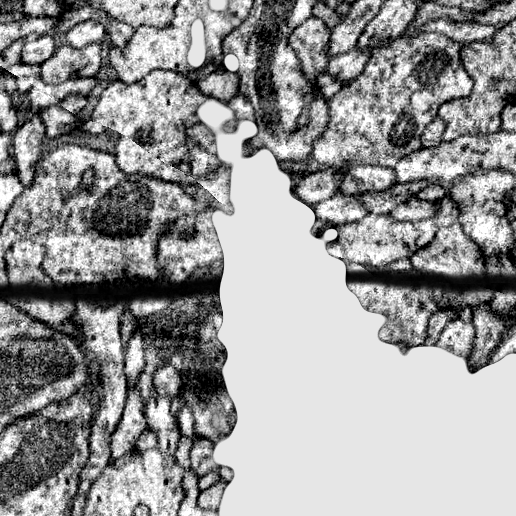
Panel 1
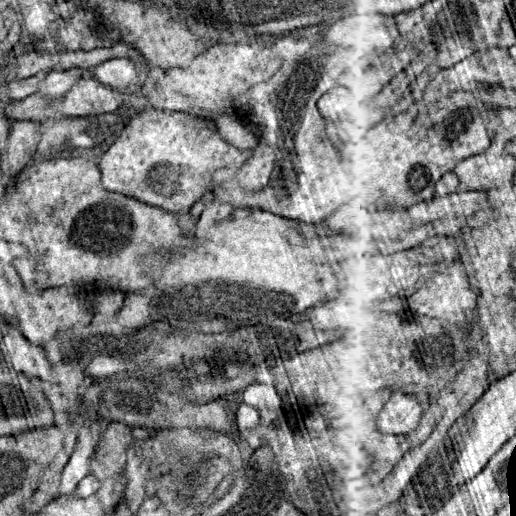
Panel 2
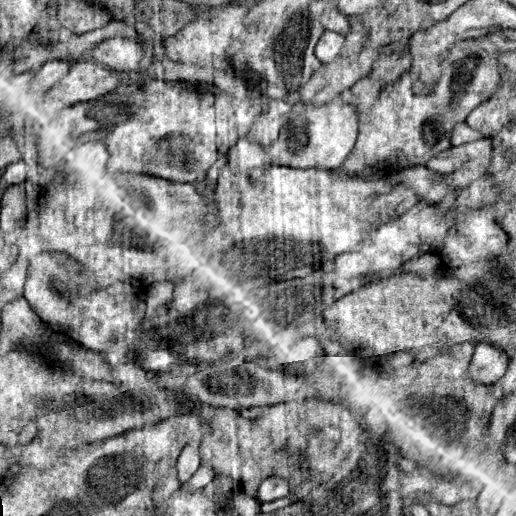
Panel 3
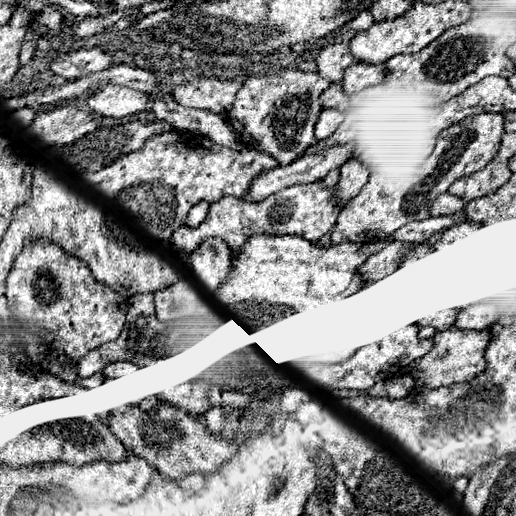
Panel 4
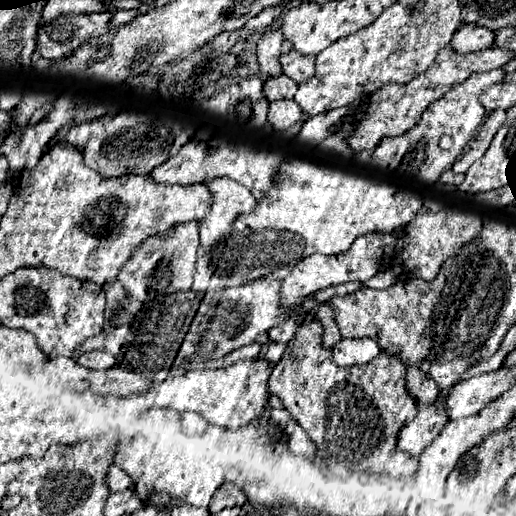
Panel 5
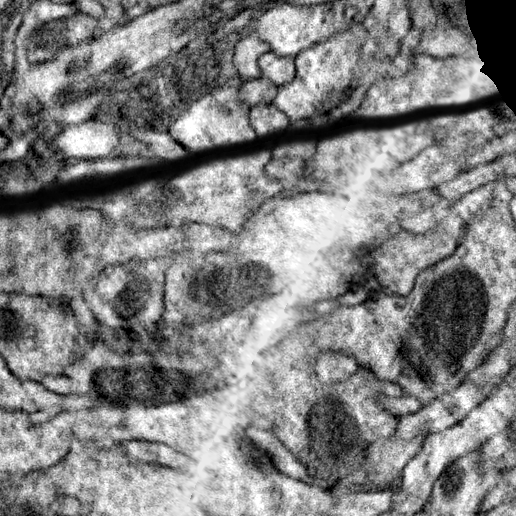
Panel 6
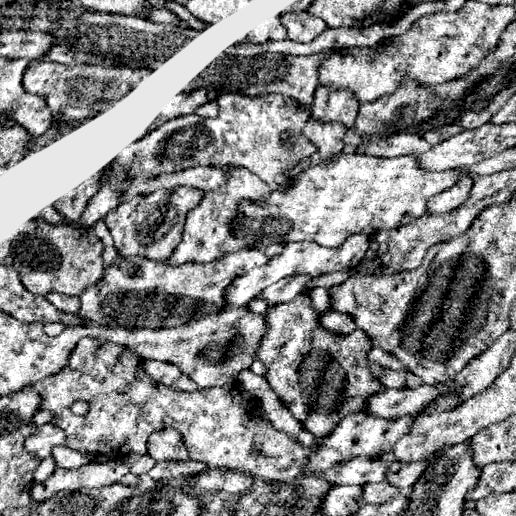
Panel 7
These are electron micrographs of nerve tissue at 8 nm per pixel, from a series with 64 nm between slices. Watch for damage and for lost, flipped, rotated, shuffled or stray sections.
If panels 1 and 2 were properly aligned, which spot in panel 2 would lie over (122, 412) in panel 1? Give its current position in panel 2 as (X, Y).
(70, 456)

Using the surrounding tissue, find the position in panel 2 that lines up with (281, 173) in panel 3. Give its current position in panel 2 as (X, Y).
(265, 219)

